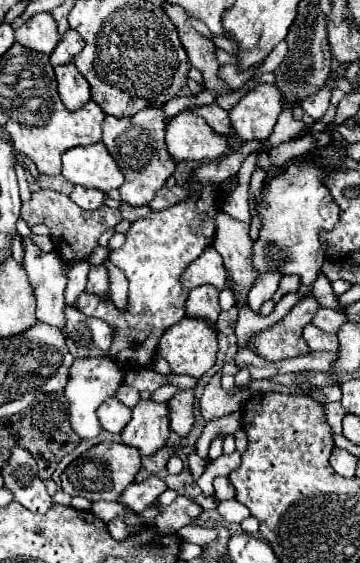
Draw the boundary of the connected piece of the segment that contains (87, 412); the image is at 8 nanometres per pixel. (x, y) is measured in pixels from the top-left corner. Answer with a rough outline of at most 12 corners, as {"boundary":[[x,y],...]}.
{"boundary":[[109,356],[75,360],[63,394],[85,440],[103,428],[95,406],[123,384]]}

